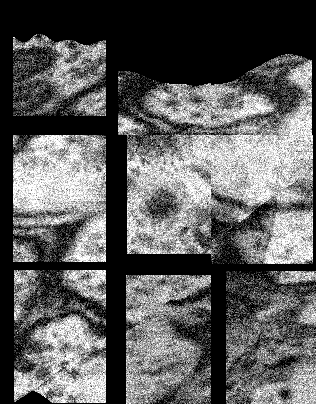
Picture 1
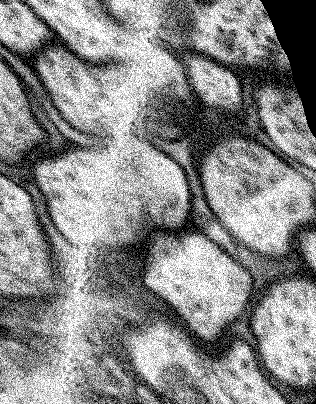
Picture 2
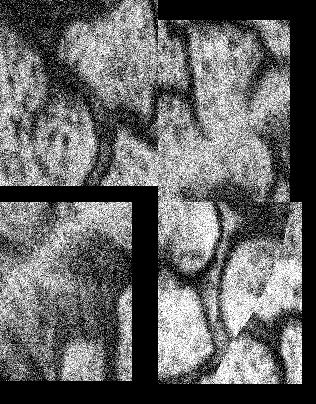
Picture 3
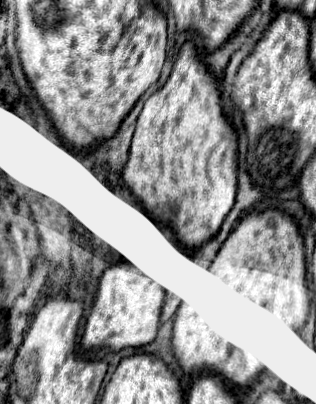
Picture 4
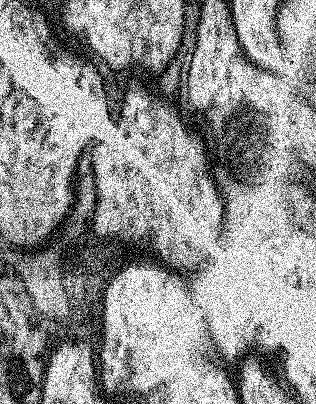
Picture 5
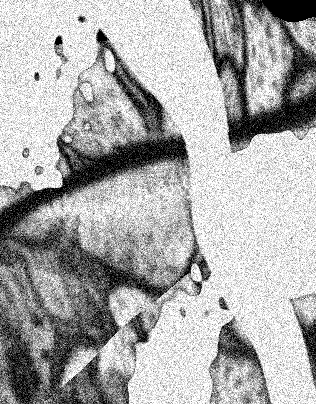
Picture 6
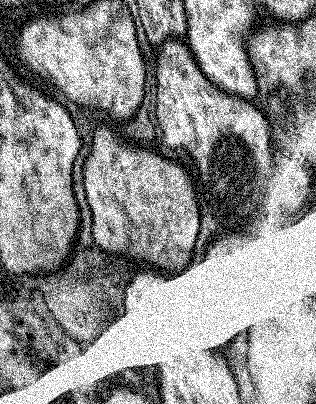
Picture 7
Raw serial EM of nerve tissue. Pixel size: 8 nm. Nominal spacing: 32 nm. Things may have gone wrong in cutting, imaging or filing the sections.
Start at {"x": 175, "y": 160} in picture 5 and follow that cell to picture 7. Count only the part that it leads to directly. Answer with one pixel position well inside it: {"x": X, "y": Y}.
{"x": 141, "y": 207}

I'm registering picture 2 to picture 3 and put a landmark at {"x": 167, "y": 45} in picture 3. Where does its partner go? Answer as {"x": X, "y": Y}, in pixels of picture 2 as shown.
{"x": 8, "y": 12}

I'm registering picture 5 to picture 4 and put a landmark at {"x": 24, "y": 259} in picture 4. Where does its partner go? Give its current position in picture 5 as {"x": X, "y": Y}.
{"x": 19, "y": 320}

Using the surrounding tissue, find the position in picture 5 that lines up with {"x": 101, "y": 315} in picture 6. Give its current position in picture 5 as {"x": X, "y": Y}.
{"x": 92, "y": 313}

